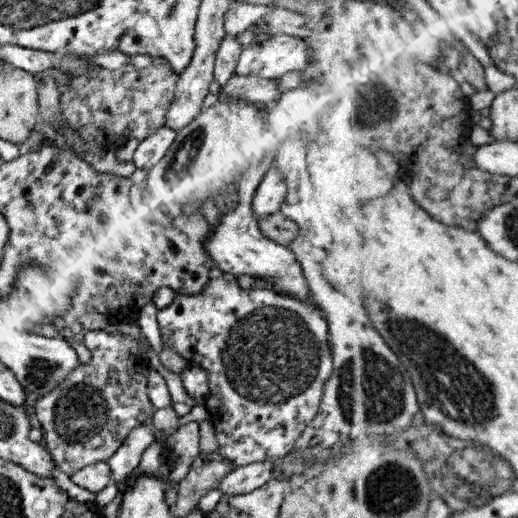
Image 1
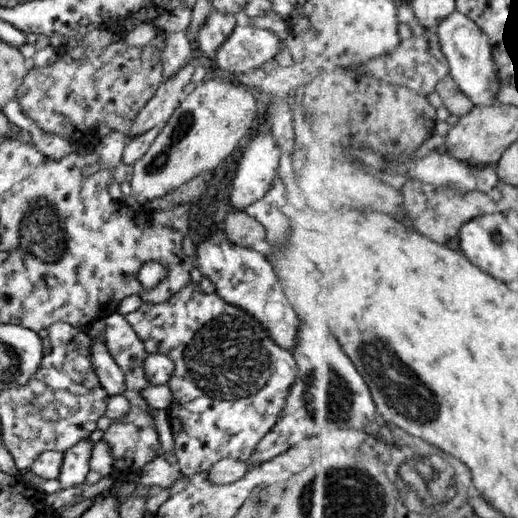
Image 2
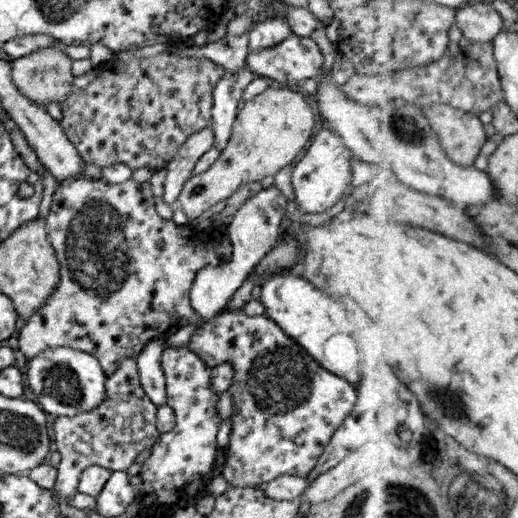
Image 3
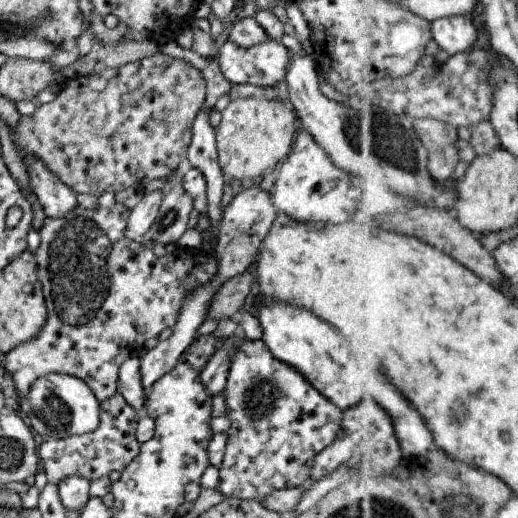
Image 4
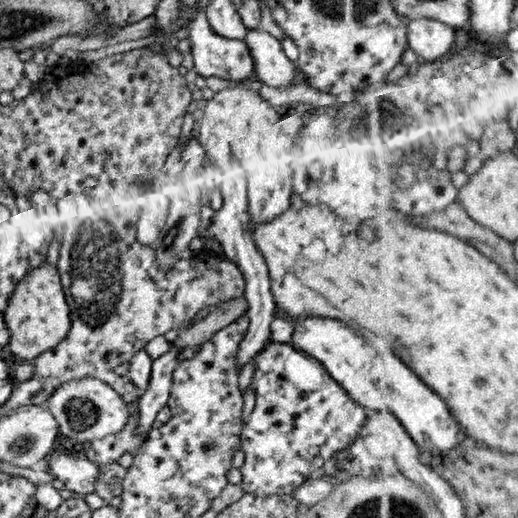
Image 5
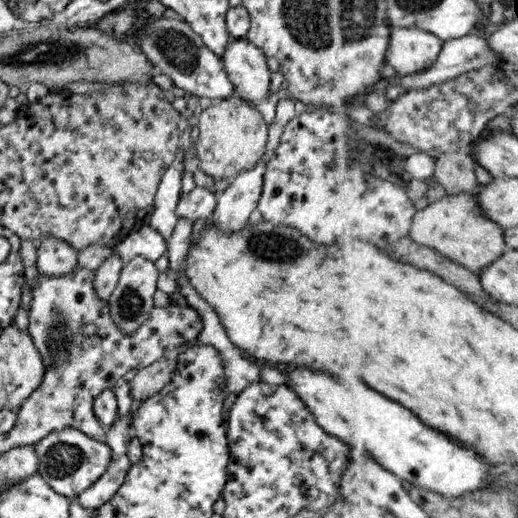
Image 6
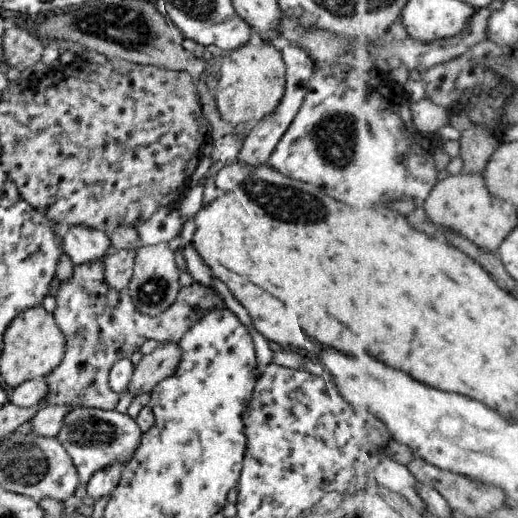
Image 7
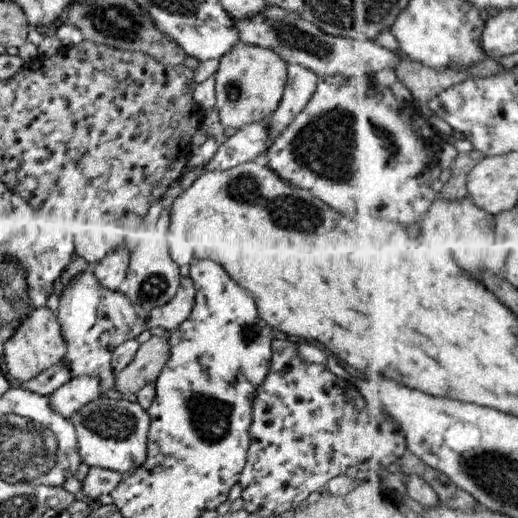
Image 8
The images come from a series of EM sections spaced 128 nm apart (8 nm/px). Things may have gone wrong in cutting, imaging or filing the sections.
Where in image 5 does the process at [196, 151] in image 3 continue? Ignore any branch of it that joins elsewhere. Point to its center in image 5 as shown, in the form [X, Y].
[152, 216]

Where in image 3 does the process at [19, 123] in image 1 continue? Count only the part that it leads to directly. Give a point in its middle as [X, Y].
[45, 77]

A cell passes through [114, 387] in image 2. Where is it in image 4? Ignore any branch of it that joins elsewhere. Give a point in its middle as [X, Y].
[129, 382]

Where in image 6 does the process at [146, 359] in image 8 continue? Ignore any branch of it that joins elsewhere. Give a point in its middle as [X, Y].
[150, 380]

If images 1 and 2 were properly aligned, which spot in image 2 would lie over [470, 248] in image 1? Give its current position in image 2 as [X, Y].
[441, 259]

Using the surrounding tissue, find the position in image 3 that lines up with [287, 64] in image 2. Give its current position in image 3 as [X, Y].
[343, 82]

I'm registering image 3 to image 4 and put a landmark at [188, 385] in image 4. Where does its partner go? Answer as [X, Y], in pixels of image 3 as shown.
[203, 370]

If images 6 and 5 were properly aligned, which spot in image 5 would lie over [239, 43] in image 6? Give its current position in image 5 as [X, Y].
[251, 18]

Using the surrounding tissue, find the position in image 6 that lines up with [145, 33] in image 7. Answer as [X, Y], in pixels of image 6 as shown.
[109, 58]

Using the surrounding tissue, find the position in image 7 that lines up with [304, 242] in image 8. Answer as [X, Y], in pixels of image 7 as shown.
[305, 227]

